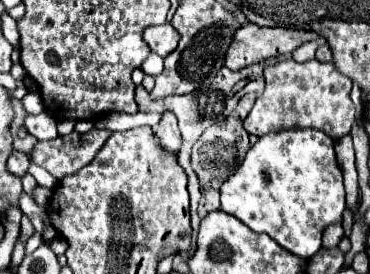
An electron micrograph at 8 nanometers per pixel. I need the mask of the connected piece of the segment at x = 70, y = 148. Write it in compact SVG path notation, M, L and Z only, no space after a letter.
M93 127L87 133L73 131L51 141L37 141L31 153L31 161L61 181L63 177L73 175L85 167L97 155L111 133L113 131L109 129Z

